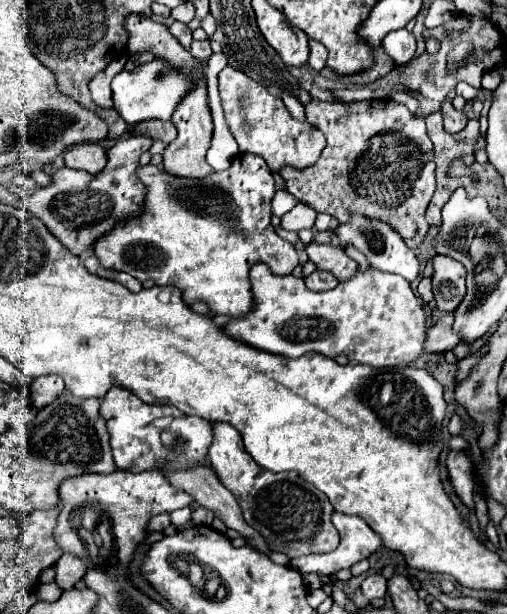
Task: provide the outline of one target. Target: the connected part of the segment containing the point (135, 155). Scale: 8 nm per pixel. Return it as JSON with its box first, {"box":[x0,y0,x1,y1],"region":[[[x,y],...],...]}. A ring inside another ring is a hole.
{"box":[23,134,153,254],"region":[[[141,134],[119,140],[107,152],[107,158],[109,158],[107,166],[97,174],[61,168],[53,174],[51,186],[39,188],[35,194],[31,194],[23,202],[23,208],[35,214],[37,218],[41,218],[43,224],[51,230],[55,238],[59,238],[63,246],[67,246],[75,254],[81,254],[83,250],[91,248],[93,242],[99,236],[103,236],[103,232],[109,232],[119,220],[141,212],[143,184],[139,184],[135,170],[137,170],[141,152],[149,150],[151,144],[153,140]],[[83,192],[101,192],[101,194],[83,194]]]}

